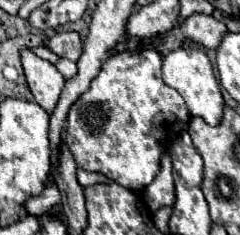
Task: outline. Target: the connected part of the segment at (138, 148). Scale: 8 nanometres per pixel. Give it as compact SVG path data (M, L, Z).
M124 51L104 63L90 89L72 105L68 113L68 137L64 141L78 167L104 173L126 189L144 189L160 171L160 153L164 151L164 141L168 145L178 131L186 129L188 121L190 113L184 105L184 99L162 79L162 55L156 51Z

